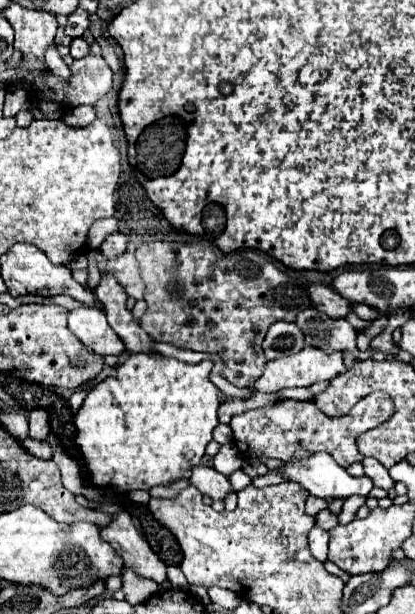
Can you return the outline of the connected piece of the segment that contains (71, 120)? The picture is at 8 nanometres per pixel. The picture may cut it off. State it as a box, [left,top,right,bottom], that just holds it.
[62,105,96,127]

